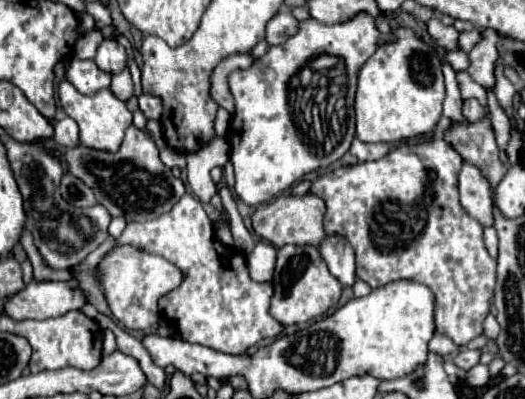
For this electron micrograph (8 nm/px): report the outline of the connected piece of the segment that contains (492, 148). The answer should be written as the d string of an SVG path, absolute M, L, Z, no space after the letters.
M475 122L469 126L461 126L459 130L447 130L443 138L453 150L461 154L467 164L473 164L481 170L491 186L491 192L495 192L495 186L507 172L507 166L499 158L491 122Z

